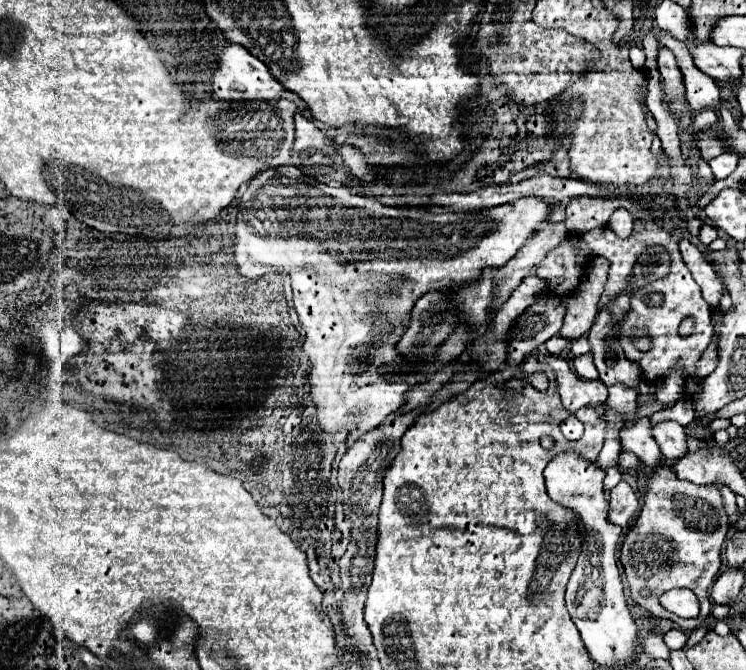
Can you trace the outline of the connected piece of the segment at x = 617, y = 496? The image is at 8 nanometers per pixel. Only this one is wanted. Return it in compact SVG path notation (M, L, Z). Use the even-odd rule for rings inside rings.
M621 481L609 495L609 521L629 529L639 515L639 499L627 481Z

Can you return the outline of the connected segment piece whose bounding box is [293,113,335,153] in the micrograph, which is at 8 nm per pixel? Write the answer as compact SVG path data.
M301 113L295 115L295 143L293 143L295 151L323 151L329 153L329 149L335 149L335 143L331 143L329 139L325 139L325 135L309 121L305 119Z

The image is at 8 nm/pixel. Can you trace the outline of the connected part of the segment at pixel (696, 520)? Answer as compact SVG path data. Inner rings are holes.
M665 465L649 477L647 497L639 517L641 525L633 525L621 547L621 563L625 567L633 601L645 607L651 615L671 619L681 627L691 627L691 631L701 627L711 613L709 587L719 573L719 555L723 541L729 533L729 515L725 513L721 493L713 487L681 481ZM645 587L651 591L649 597L641 595ZM675 587L691 589L697 595L701 603L701 613L695 619L681 619L675 613L669 613L659 603L659 597Z

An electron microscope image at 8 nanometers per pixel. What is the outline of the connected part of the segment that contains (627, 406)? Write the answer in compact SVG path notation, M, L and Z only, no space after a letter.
M613 385L608 387L607 405L609 409L617 411L619 415L625 415L625 427L633 427L637 423L637 403L635 403L637 391L625 389L625 385Z

